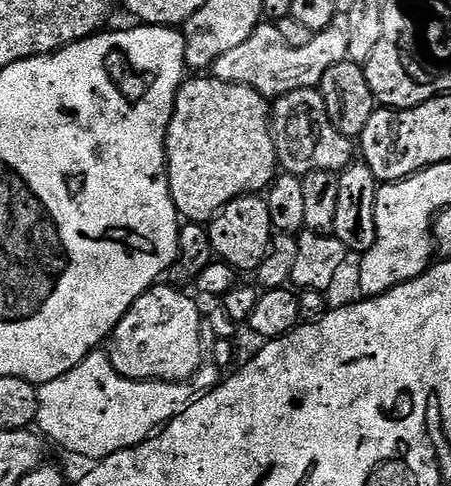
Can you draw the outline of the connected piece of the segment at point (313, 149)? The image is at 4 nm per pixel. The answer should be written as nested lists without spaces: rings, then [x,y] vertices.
[[[316,88],[286,92],[271,103],[272,139],[276,161],[283,173],[303,176],[310,172],[330,172],[339,175],[341,170],[352,165],[353,139],[347,138],[338,132],[338,128],[334,128],[334,124],[330,124],[330,116],[326,116],[325,110],[326,102]]]

